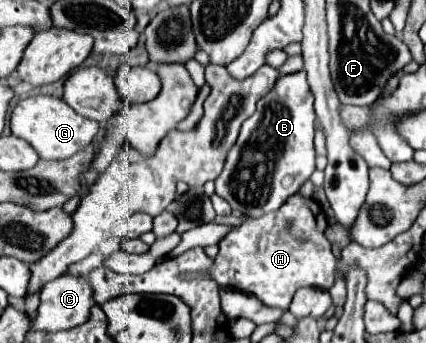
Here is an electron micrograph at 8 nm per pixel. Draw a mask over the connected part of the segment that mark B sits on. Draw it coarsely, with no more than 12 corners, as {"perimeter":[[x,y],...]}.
{"perimeter":[[281,76],[215,180],[233,210],[275,212],[315,170],[311,88]]}

